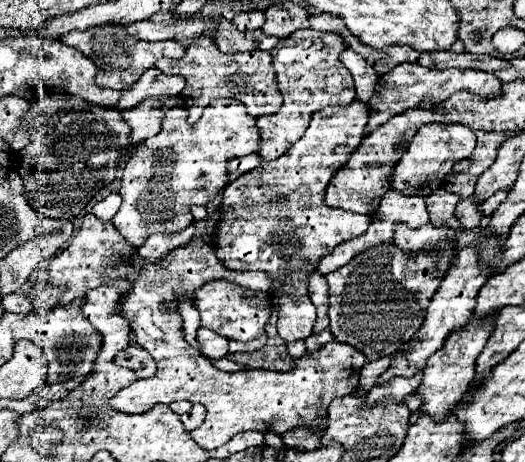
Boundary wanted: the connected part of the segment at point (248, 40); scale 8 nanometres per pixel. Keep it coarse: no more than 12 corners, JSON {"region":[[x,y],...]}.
{"region":[[216,16],[216,46],[236,54],[254,48],[272,50],[280,38],[262,30],[238,32],[232,22]]}

